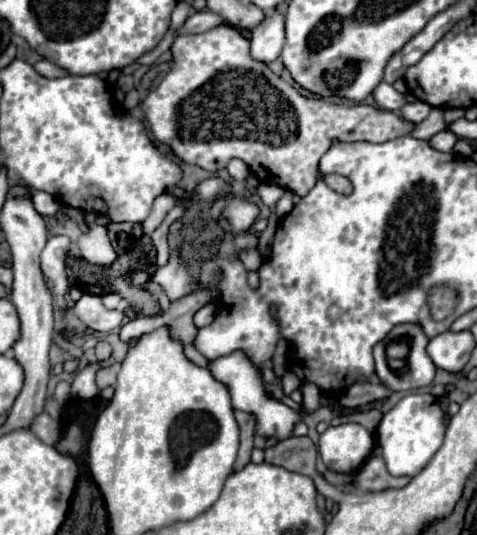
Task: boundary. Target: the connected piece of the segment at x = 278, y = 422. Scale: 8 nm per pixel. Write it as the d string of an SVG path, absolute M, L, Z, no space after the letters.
M233 352L229 356L217 358L213 362L209 362L209 372L213 374L215 380L223 382L231 394L233 400L233 408L237 410L245 410L245 412L253 412L257 416L257 432L263 436L275 436L279 440L289 438L293 426L301 420L301 412L291 410L289 406L281 404L275 398L267 398L265 390L263 390L263 380L259 370L253 366L253 362L243 354L243 352Z

